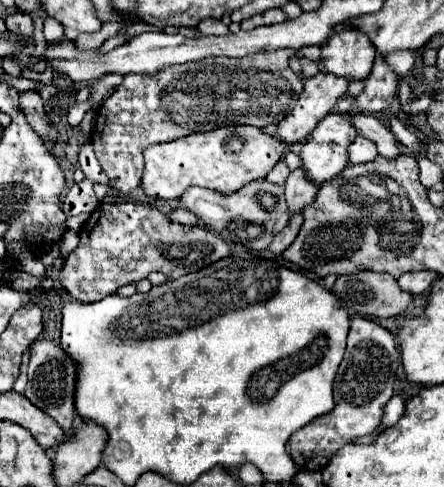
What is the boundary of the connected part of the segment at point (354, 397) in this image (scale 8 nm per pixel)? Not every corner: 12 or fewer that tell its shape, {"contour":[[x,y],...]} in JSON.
{"contour":[[352,319],[336,407],[288,439],[322,469],[370,435],[394,393],[400,355],[382,325]]}

